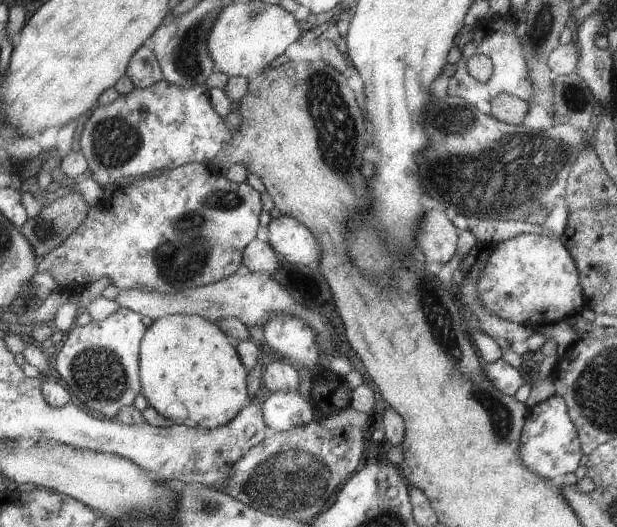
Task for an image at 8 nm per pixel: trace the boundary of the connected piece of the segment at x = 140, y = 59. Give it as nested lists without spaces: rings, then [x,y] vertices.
[[[142,46],[130,60],[127,75],[136,88],[147,88],[165,79],[160,60],[154,49]]]

